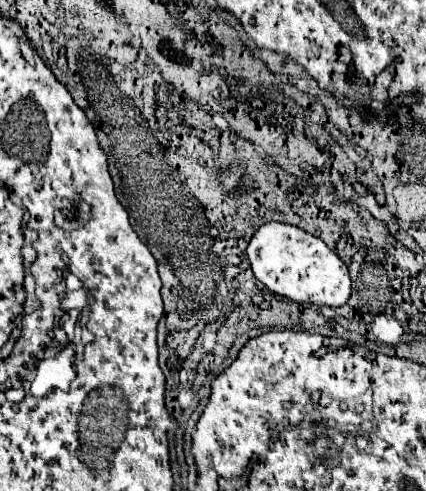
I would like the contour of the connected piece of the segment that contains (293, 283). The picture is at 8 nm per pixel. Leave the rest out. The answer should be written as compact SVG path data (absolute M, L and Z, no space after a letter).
M266 223L256 229L246 249L254 275L276 295L288 297L296 303L314 303L328 307L342 307L350 297L348 267L326 243L298 227L286 223Z

